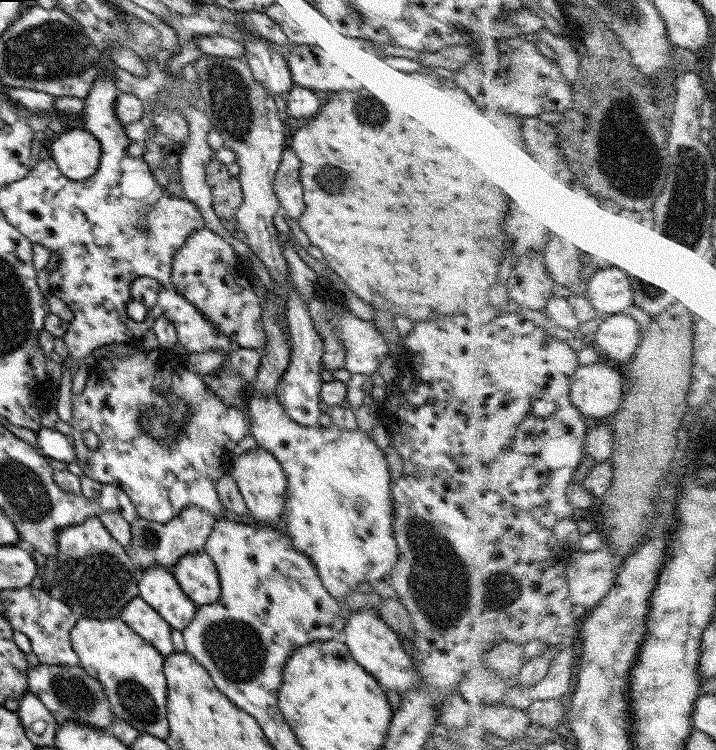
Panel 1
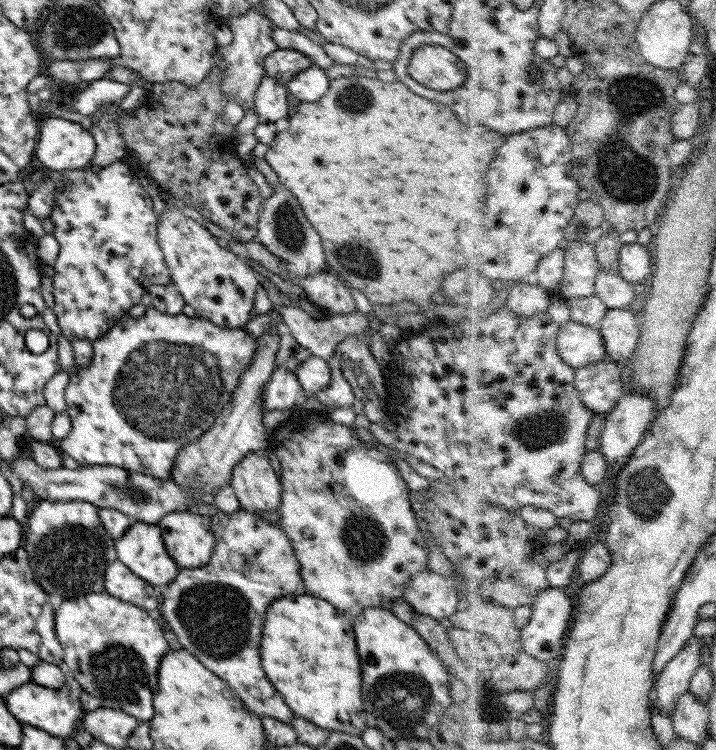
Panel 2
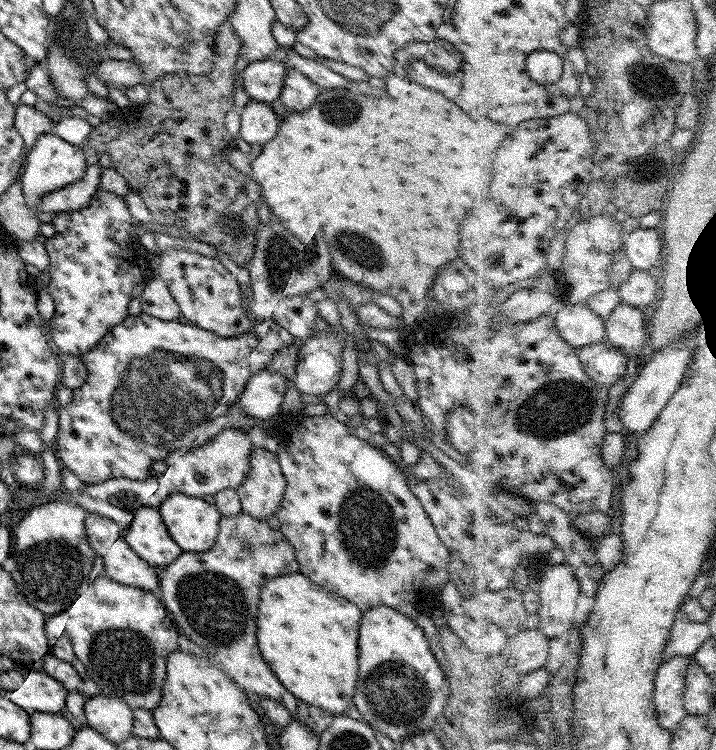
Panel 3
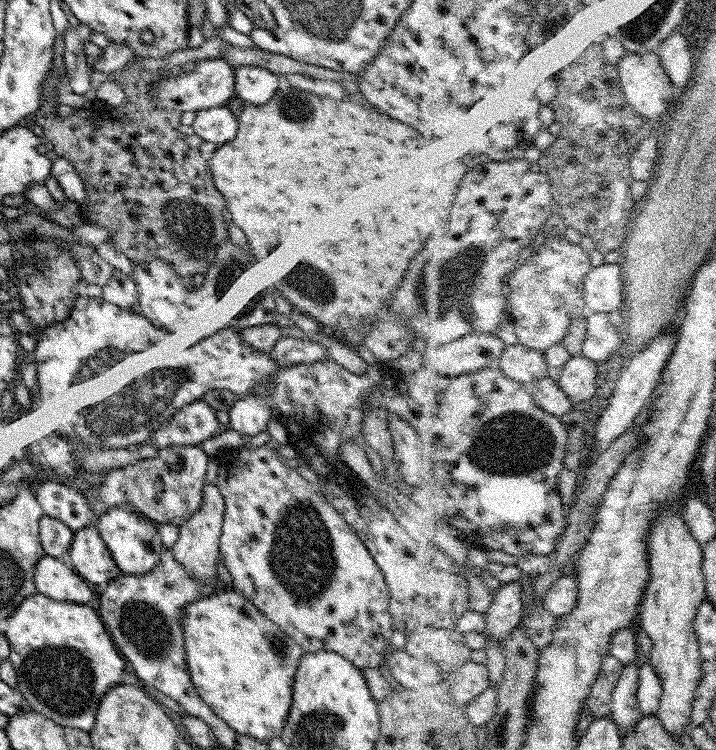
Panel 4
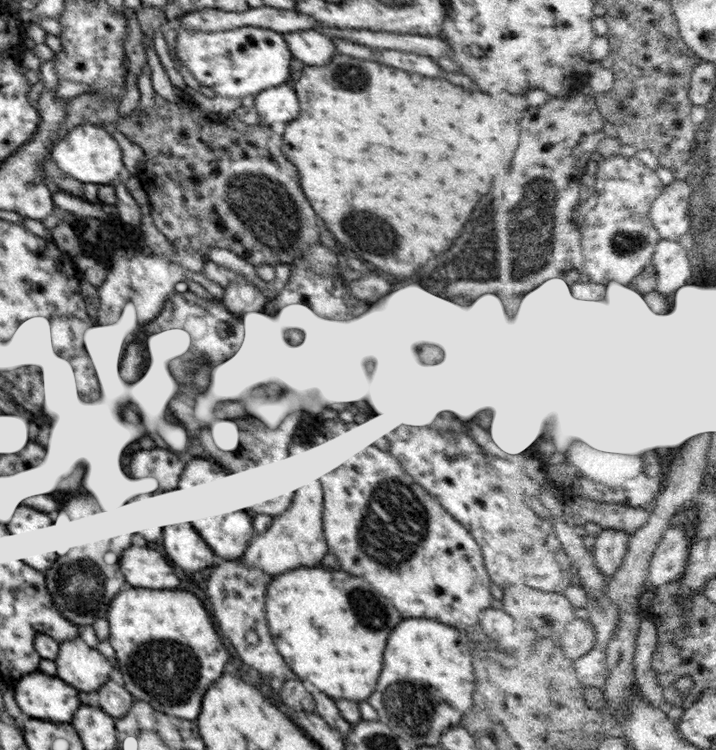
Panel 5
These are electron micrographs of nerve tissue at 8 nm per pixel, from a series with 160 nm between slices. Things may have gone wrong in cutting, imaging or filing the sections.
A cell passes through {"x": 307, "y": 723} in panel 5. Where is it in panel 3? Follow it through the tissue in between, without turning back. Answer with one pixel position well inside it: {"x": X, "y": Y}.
{"x": 300, "y": 745}

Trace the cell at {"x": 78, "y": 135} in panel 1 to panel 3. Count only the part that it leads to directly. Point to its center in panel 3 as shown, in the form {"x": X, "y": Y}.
{"x": 52, "y": 164}

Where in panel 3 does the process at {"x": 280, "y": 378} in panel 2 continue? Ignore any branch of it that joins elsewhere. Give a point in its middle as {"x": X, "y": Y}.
{"x": 263, "y": 399}

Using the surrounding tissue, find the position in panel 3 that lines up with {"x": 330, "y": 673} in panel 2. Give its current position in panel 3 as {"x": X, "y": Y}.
{"x": 337, "y": 663}

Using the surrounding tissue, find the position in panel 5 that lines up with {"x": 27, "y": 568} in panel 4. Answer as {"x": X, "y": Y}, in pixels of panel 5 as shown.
{"x": 124, "y": 564}

